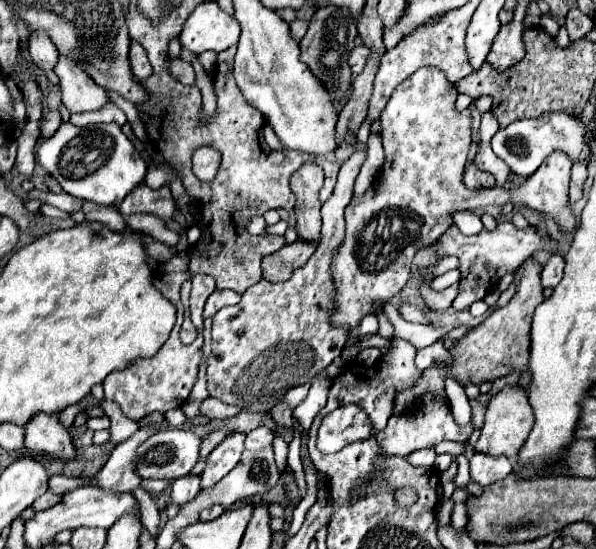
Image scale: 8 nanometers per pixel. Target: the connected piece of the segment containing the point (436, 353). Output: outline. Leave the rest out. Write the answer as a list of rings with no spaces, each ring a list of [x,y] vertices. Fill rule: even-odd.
[[[436,342],[428,348],[420,348],[416,352],[416,368],[418,370],[426,370],[432,366],[432,362],[442,360],[442,342]]]

